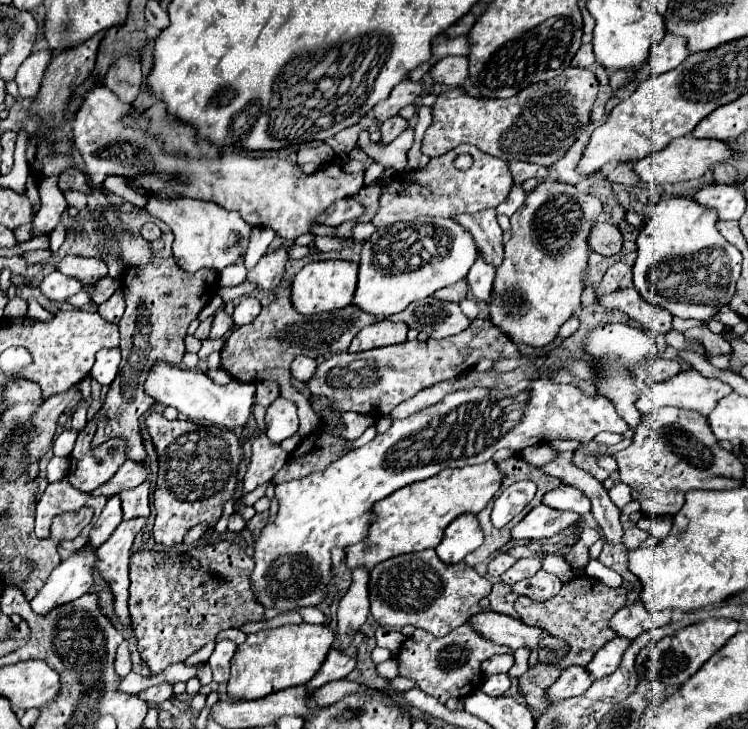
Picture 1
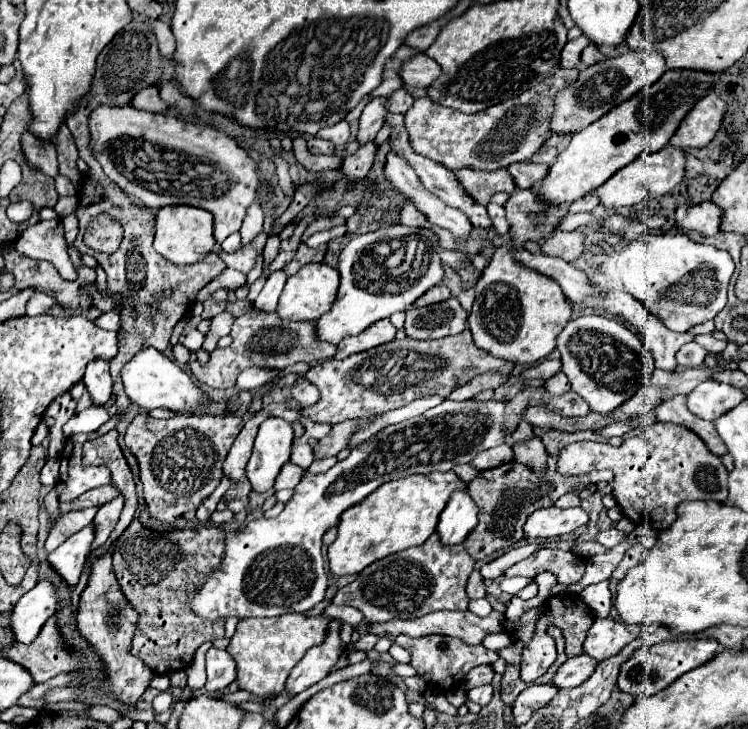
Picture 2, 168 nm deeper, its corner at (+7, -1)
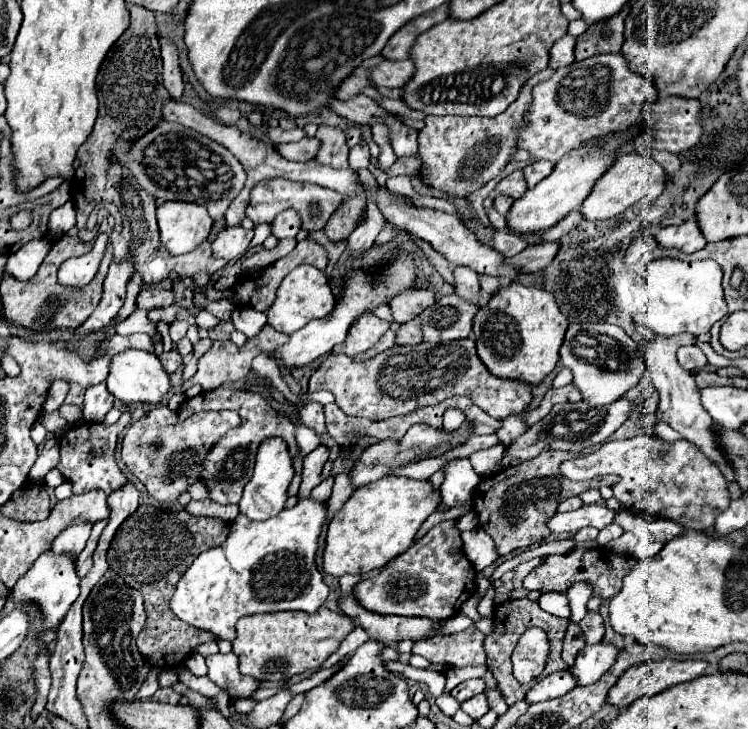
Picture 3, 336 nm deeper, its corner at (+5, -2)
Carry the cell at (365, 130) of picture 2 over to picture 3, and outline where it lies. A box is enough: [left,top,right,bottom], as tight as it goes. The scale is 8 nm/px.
[349,143,371,171]

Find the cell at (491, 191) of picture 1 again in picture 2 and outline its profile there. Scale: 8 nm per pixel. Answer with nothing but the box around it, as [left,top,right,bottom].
[453,168,515,204]

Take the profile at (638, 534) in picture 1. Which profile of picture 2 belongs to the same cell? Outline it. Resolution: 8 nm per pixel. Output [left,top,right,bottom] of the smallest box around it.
[597,526,627,548]

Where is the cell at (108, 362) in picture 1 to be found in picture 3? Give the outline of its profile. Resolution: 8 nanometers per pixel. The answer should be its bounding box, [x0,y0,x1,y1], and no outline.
[83,383,115,423]

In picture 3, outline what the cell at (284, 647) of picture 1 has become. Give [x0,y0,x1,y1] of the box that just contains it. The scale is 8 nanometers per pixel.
[233,607,355,681]

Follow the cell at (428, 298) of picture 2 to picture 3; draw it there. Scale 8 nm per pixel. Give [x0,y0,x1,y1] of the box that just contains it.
[389,287,435,323]

